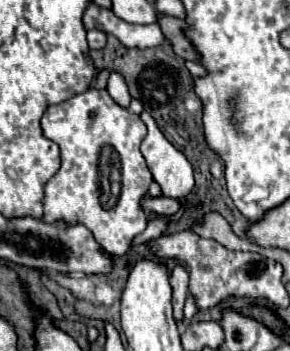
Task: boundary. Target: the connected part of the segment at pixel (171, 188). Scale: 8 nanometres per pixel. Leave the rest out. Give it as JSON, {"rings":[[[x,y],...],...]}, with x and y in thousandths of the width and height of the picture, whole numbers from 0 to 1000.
{"rings":[[[507,316],[486,322],[486,339],[507,356],[507,385],[486,407],[486,436],[507,459],[528,510],[548,521],[569,561],[638,561],[672,527],[659,464],[569,396],[534,339]]]}

